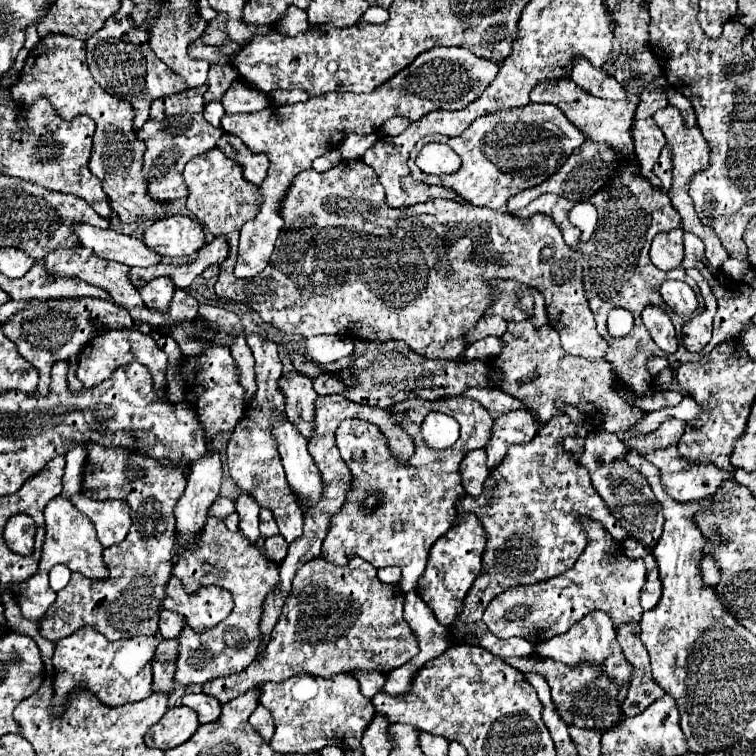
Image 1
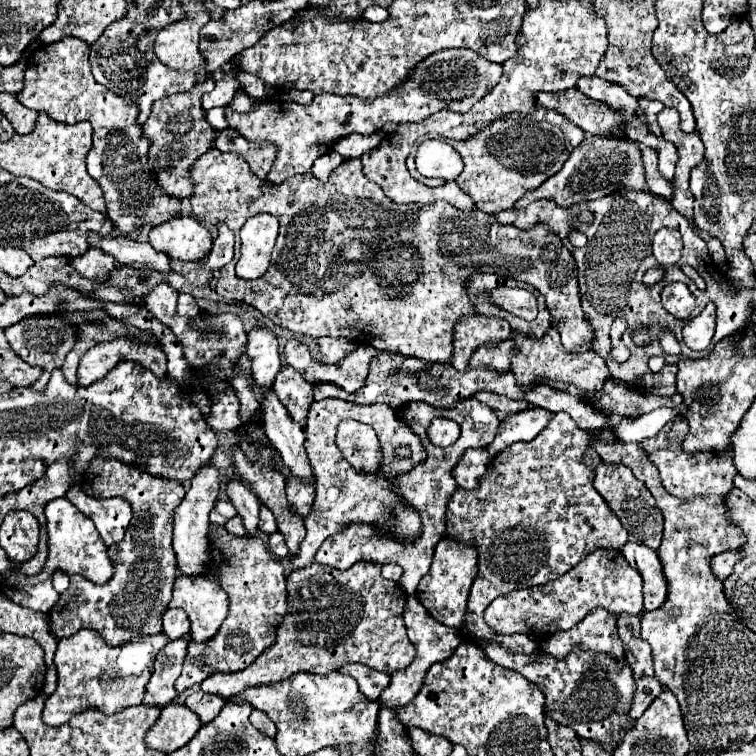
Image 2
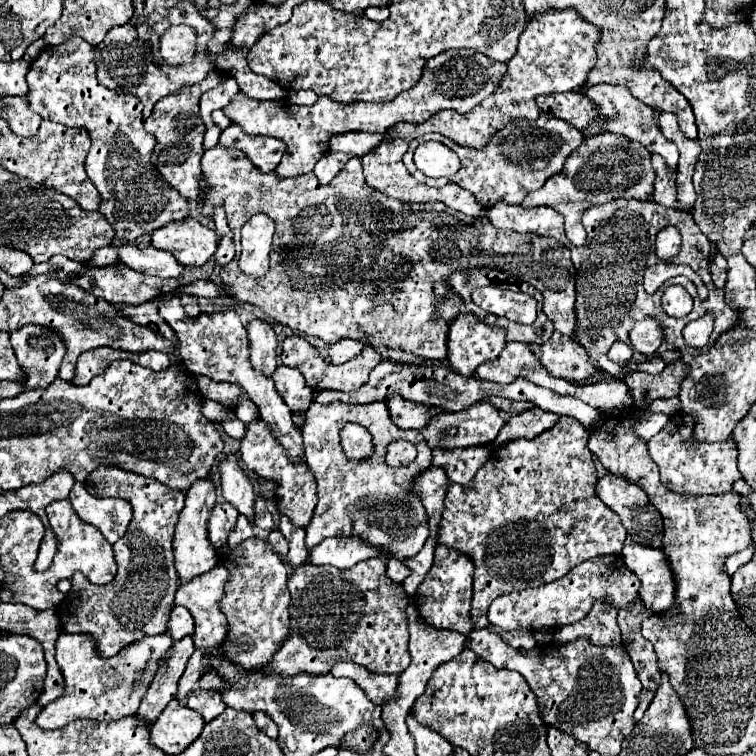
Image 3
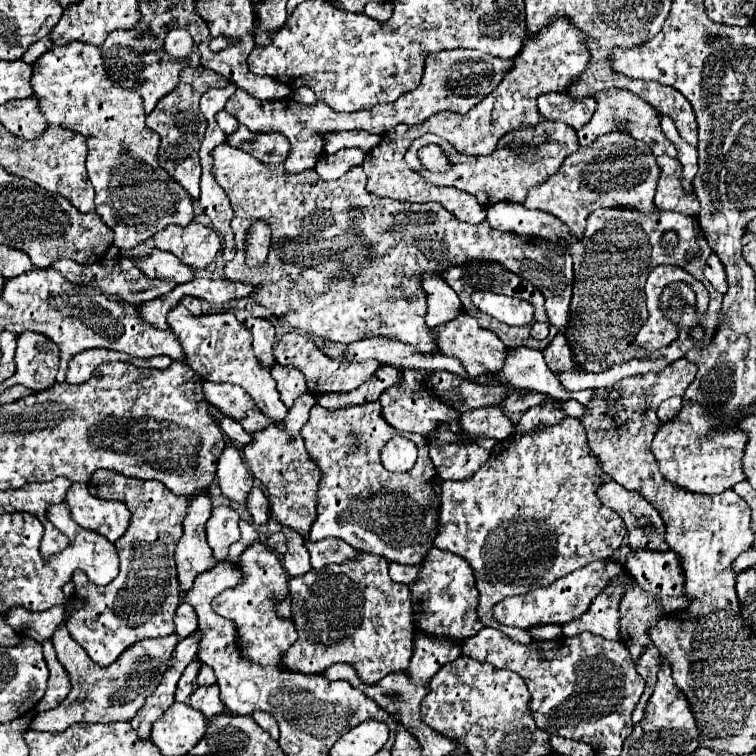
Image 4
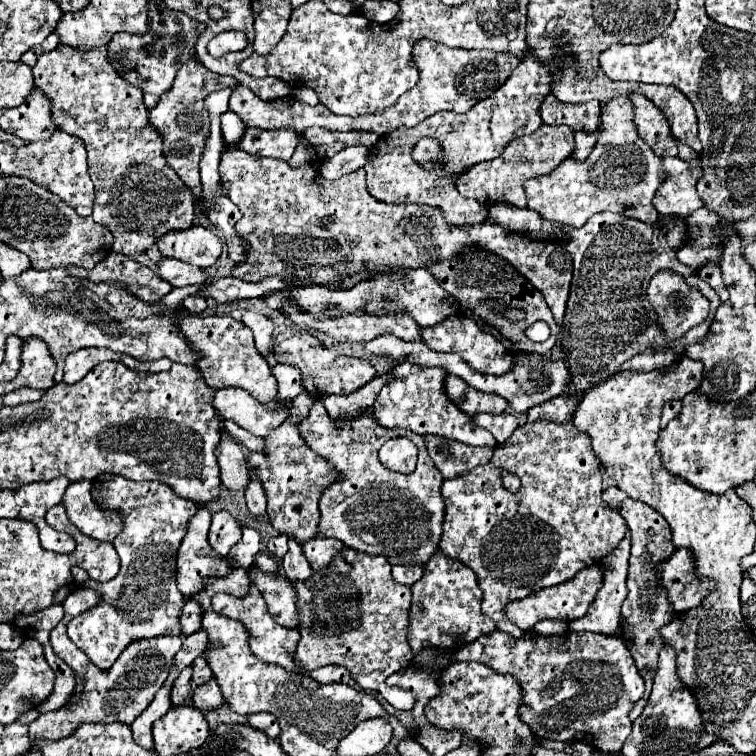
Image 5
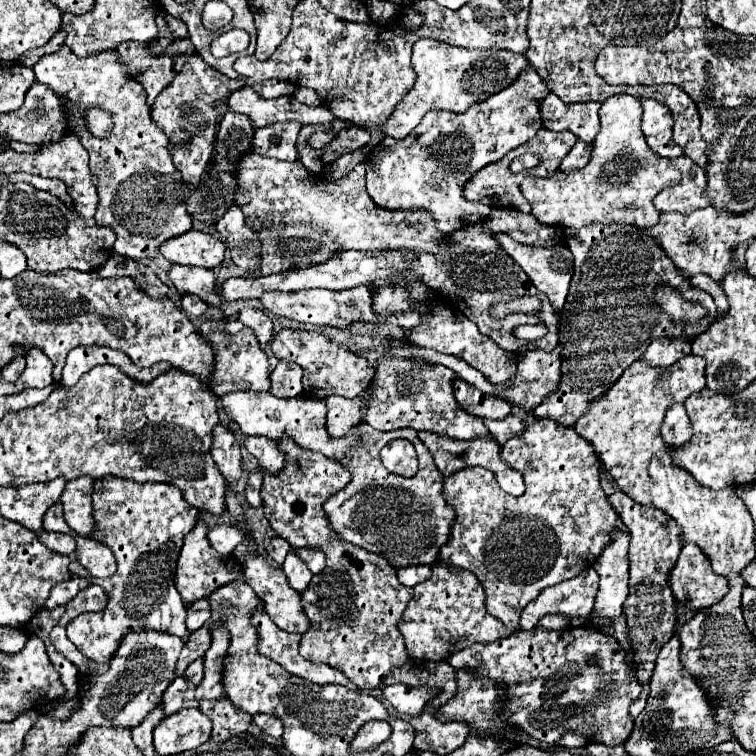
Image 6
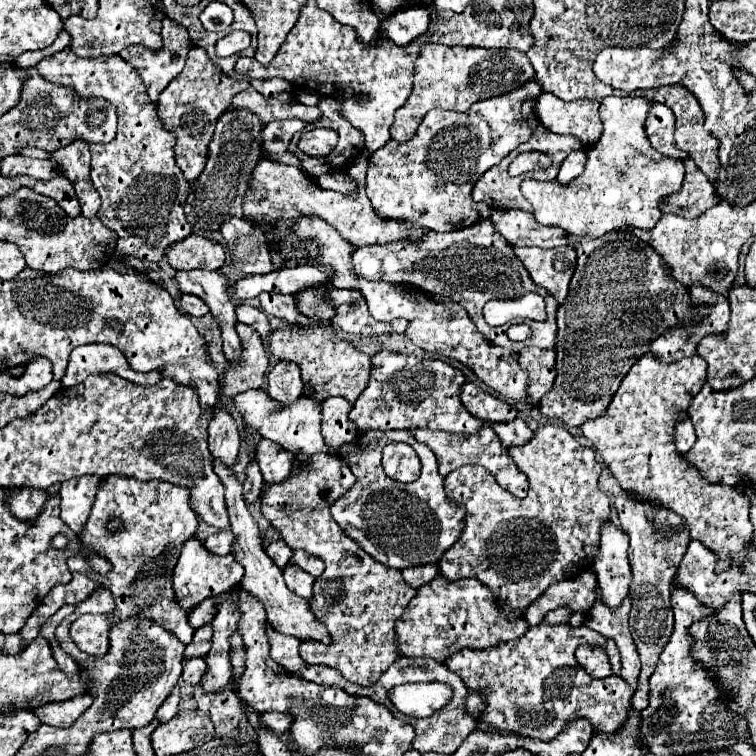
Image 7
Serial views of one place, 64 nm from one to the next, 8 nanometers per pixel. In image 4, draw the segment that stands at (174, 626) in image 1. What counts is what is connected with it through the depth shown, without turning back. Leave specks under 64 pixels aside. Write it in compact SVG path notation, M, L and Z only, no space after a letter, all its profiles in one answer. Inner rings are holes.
M180 604L178 610L176 610L176 616L174 616L174 630L176 630L176 636L186 638L190 634L194 634L198 628L198 620L196 620L196 612L188 606L188 604Z

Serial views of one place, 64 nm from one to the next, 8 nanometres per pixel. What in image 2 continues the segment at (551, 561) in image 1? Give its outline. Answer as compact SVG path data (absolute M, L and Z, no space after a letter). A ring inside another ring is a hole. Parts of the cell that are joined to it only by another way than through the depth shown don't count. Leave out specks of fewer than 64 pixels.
M558 412L548 422L548 426L530 442L516 442L500 452L488 466L486 474L480 478L480 486L476 490L462 490L458 488L448 502L448 522L446 534L458 540L476 540L478 548L478 576L472 584L468 610L464 624L460 626L460 636L464 642L478 644L480 640L496 640L496 644L508 648L508 652L516 654L532 654L536 650L536 642L526 634L512 634L500 636L492 632L484 622L486 606L512 590L518 588L532 588L546 584L550 580L560 578L570 568L574 568L588 552L596 548L614 548L620 550L626 540L628 532L622 528L616 514L608 508L604 498L592 486L594 472L590 462L586 462L586 446L590 434L580 430L576 422Z

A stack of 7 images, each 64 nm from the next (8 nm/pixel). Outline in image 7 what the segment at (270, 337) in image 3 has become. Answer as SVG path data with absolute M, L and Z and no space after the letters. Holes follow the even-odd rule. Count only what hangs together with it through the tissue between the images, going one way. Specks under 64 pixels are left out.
M242 304L242 306L236 308L236 318L238 318L238 322L252 326L260 334L262 342L268 340L272 328L270 328L270 322L268 322L268 318L262 310L258 310L254 306L248 306L248 304Z

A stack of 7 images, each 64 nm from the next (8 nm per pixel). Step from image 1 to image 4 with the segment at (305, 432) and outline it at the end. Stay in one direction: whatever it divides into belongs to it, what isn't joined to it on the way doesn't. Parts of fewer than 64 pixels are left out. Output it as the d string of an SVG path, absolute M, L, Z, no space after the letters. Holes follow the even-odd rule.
M276 364L276 368L272 368L270 374L272 374L272 378L278 384L278 392L280 392L282 402L288 408L294 404L296 396L302 396L304 392L308 392L304 374L298 368L294 368L294 366L280 366L280 364Z

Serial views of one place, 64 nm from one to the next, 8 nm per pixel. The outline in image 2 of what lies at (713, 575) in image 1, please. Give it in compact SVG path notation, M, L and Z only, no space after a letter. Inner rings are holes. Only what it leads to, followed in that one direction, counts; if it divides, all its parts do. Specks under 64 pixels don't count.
M724 552L724 554L716 554L710 564L712 564L712 574L716 574L716 580L724 580L726 576L732 574L732 566L734 562L740 558L738 552Z

